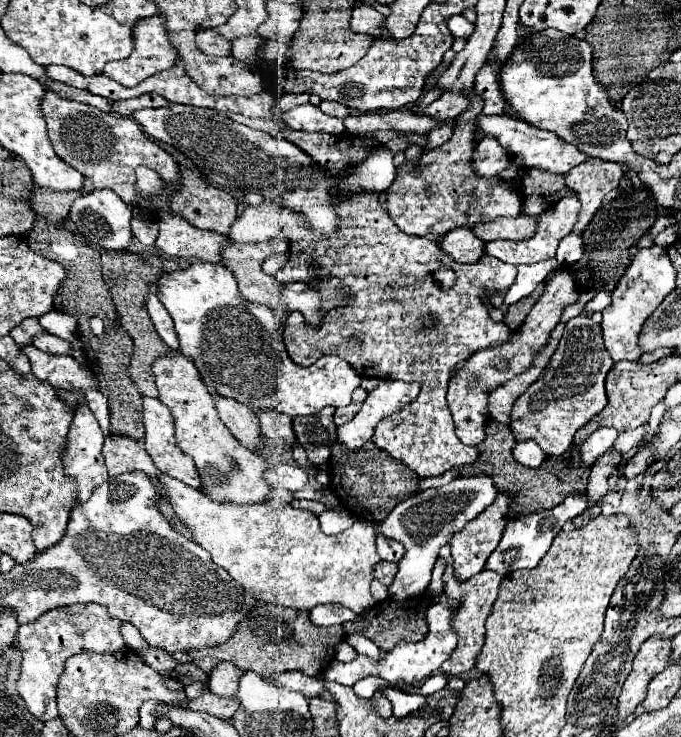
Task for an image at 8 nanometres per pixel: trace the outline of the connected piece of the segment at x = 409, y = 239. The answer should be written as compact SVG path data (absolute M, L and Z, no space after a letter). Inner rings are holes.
M357 194L347 200L341 200L337 212L341 216L339 230L323 238L321 234L307 232L307 228L301 224L295 212L285 210L277 200L265 198L261 206L247 206L229 232L229 238L241 244L258 243L275 236L287 238L291 244L289 260L275 274L277 282L305 282L311 290L317 290L321 294L323 322L315 330L311 330L311 326L305 322L303 316L289 316L285 320L283 340L289 358L299 366L311 366L321 354L335 354L347 360L359 376L419 382L421 384L419 397L407 408L385 418L385 422L381 422L381 426L375 428L373 442L389 454L391 450L395 450L393 458L405 462L413 472L419 474L419 478L439 476L461 464L475 462L479 450L475 446L463 446L455 436L455 426L445 400L447 384L453 368L459 362L467 360L481 348L493 348L499 346L499 342L507 342L511 338L511 330L503 322L493 322L489 318L485 300L491 294L509 290L509 286L515 280L517 266L499 262L497 258L487 254L483 254L481 260L477 260L475 264L453 262L445 252L437 248L435 242L401 232L389 218L387 210L381 208L377 194ZM443 266L449 266L455 272L453 288L443 288L441 282L437 282L433 276L435 270ZM341 288L347 290L347 296L339 298L337 292ZM431 316L437 316L437 324L425 326L425 320L429 320Z

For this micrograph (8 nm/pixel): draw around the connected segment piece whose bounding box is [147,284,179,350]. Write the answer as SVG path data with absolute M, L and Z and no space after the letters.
M155 284L151 288L147 306L149 306L149 314L151 314L151 320L153 320L153 326L155 326L157 334L161 336L161 340L167 346L171 346L173 350L179 350L179 336L175 332L175 326L173 326L173 320L171 320L169 312L165 310L165 306L157 298L157 286Z

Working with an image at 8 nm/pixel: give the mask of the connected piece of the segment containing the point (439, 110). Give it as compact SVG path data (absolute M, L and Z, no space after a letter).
M442 94L433 104L429 104L421 114L445 120L445 118L457 118L461 112L469 108L469 100L459 94Z

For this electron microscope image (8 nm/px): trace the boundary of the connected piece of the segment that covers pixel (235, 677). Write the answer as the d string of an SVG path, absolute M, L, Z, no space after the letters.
M221 662L209 676L209 690L221 698L235 698L241 674L243 670L231 662Z

